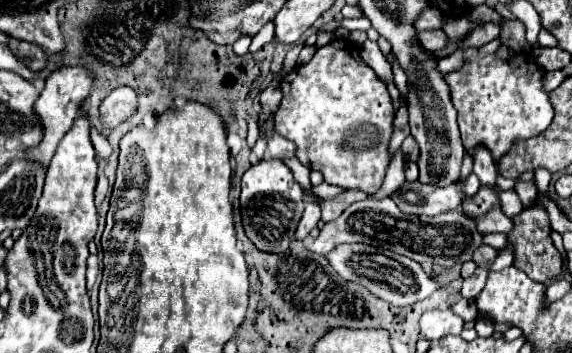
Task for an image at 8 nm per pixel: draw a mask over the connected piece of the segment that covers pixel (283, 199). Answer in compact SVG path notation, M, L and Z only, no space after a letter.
M262 159L242 175L240 209L246 235L254 245L260 251L284 253L294 239L294 231L304 213L302 189L294 181L292 171L286 167L286 163L282 163L280 159Z

